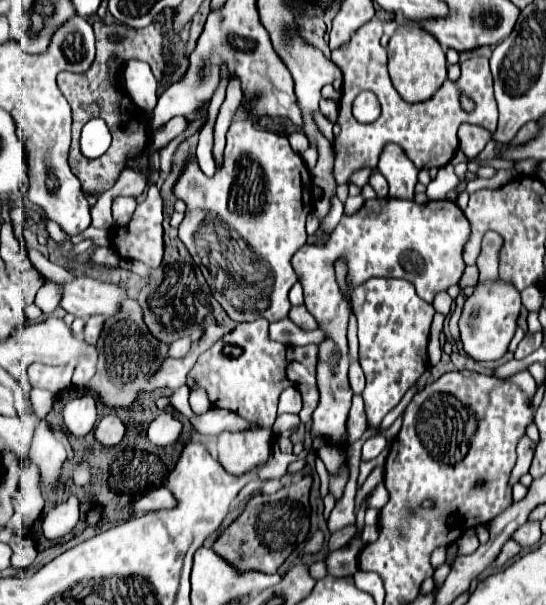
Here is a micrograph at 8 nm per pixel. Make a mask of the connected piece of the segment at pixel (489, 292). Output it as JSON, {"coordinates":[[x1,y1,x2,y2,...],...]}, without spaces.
{"coordinates":[[503,280,477,284,473,296,465,300,463,314,459,320,465,352,473,360,499,360,507,352,507,346,515,334,519,310,521,310,521,296,511,284,505,284]]}

